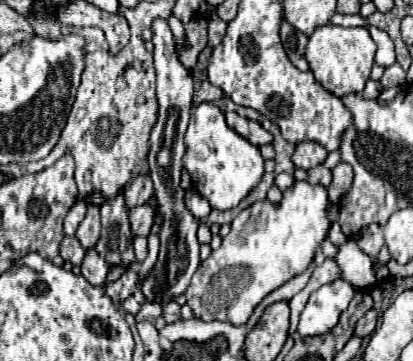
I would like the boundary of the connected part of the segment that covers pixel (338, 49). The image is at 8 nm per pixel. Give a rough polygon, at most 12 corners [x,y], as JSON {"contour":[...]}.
{"contour":[[318,26],[306,44],[334,96],[362,92],[376,44],[366,28]]}

